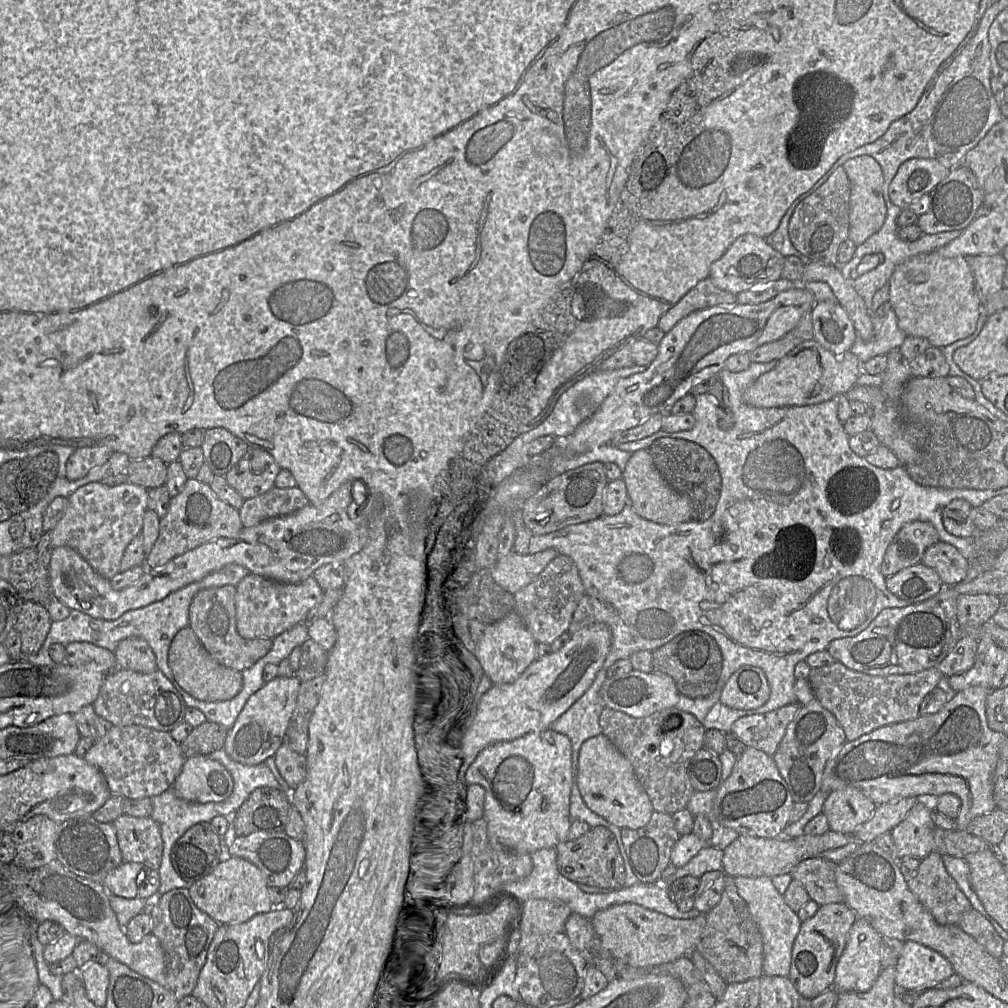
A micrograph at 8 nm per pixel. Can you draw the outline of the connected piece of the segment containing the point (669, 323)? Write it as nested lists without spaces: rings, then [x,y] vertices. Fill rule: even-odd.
[[[707,277],[701,280],[676,305],[662,315],[657,327],[667,333],[679,321],[693,312],[734,303],[737,303],[737,295],[716,287],[711,279]]]

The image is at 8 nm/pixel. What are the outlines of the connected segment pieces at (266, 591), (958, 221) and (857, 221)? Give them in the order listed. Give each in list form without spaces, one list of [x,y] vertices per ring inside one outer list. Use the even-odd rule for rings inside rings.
[[[248,573],[236,586],[236,629],[245,639],[270,638],[291,629],[297,624],[311,621],[311,612],[321,603],[324,591],[313,576],[297,584],[282,583]]]
[[[965,165],[951,169],[949,175],[930,192],[931,206],[928,212],[918,216],[916,225],[923,234],[936,234],[952,230],[963,231],[974,219],[983,204],[984,193],[973,172]]]
[[[870,155],[851,158],[844,163],[843,167],[851,187],[849,238],[858,246],[878,232],[885,222],[887,207],[882,192],[884,176],[880,164]]]

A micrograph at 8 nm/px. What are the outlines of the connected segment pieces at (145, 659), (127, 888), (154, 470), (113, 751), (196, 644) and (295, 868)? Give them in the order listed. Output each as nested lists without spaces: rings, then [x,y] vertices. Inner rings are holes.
[[[138,637],[120,641],[114,655],[119,668],[143,674],[152,673],[157,669],[155,654],[148,643]]]
[[[123,861],[107,874],[103,885],[110,895],[124,898],[138,897],[138,877],[145,881],[148,867],[142,863]]]
[[[148,456],[131,460],[126,469],[127,482],[147,490],[160,487],[166,483],[167,464],[161,459]]]
[[[113,725],[83,758],[101,771],[111,794],[125,799],[154,797],[171,788],[186,760],[169,732],[139,725]]]
[[[181,629],[173,638],[169,652],[168,665],[178,684],[192,697],[205,702],[222,702],[235,697],[243,687],[239,671],[219,664],[202,646],[191,629]]]
[[[254,832],[237,836],[227,848],[228,857],[243,858],[263,873],[268,887],[288,887],[298,871],[304,866],[305,847],[303,841],[294,840],[282,832]]]

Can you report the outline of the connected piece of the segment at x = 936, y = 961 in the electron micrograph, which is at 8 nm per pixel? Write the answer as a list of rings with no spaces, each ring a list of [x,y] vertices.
[[[914,941],[904,942],[895,965],[899,990],[922,990],[953,975],[951,963],[937,951]]]

